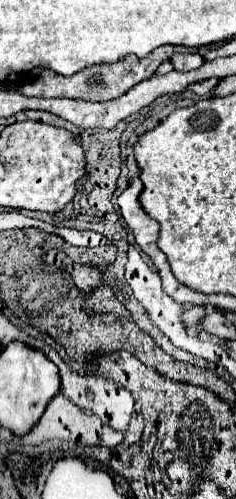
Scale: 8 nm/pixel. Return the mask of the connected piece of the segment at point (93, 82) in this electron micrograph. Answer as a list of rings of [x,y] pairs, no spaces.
[[[210,44],[210,46],[202,46],[202,48],[156,48],[154,52],[150,52],[150,56],[146,58],[138,58],[138,56],[124,56],[122,60],[114,62],[114,64],[98,64],[98,66],[90,66],[84,68],[82,72],[76,72],[74,76],[58,76],[56,72],[50,70],[42,70],[40,76],[36,78],[36,82],[32,84],[24,84],[18,86],[16,90],[24,96],[40,96],[40,98],[76,98],[76,100],[112,100],[116,96],[122,96],[122,92],[128,92],[134,84],[138,84],[138,80],[144,80],[146,76],[154,76],[156,68],[170,60],[174,54],[182,54],[182,52],[192,52],[192,54],[204,54],[206,50],[214,48],[218,44]]]

